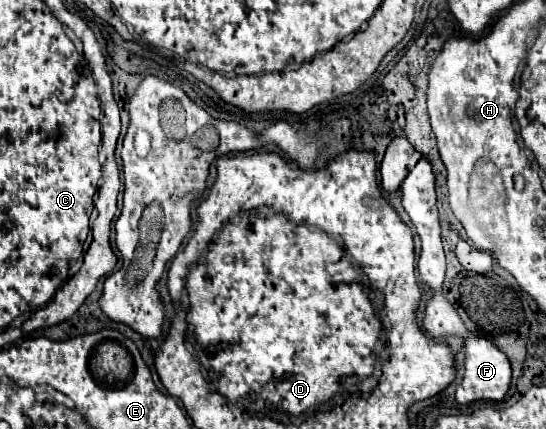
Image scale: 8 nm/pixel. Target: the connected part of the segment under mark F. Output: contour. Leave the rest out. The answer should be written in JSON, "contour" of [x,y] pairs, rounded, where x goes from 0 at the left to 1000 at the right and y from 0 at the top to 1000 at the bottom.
{"contour":[[[855,786],[852,804],[852,879],[837,902],[837,939],[866,939],[866,935],[918,935],[936,897],[936,851],[925,823],[918,823],[899,795],[885,786]]]}

